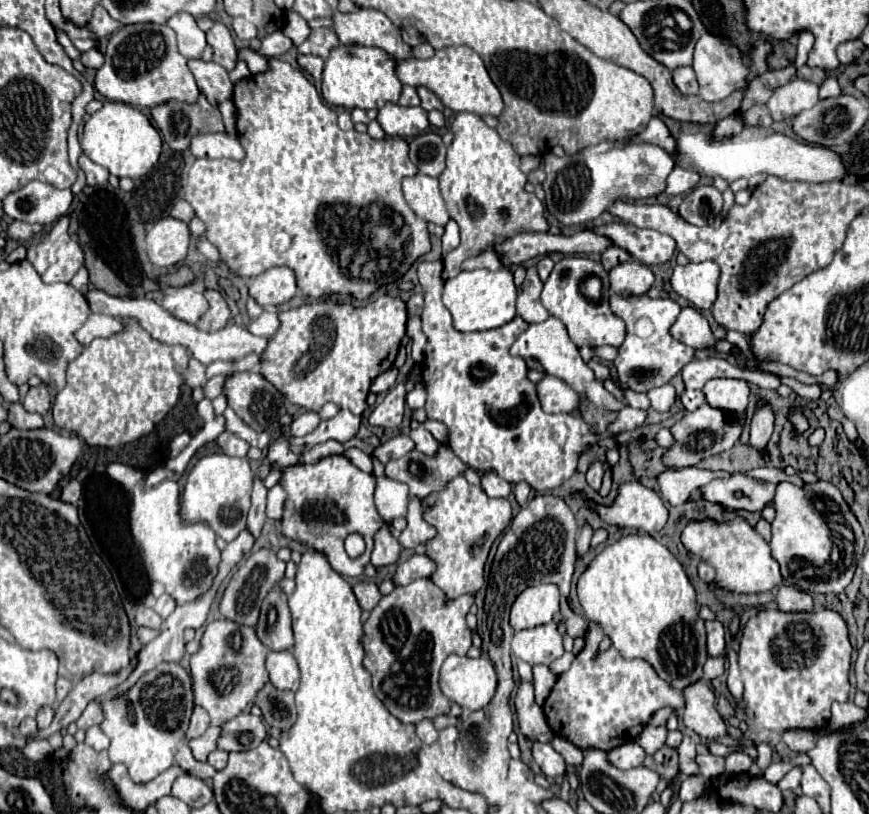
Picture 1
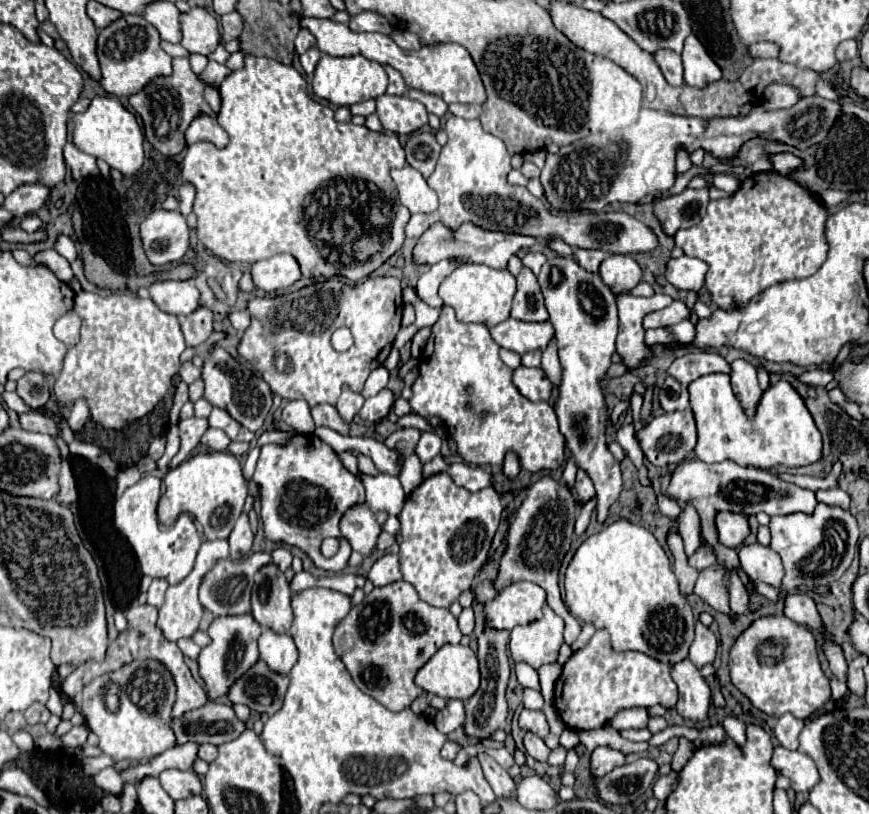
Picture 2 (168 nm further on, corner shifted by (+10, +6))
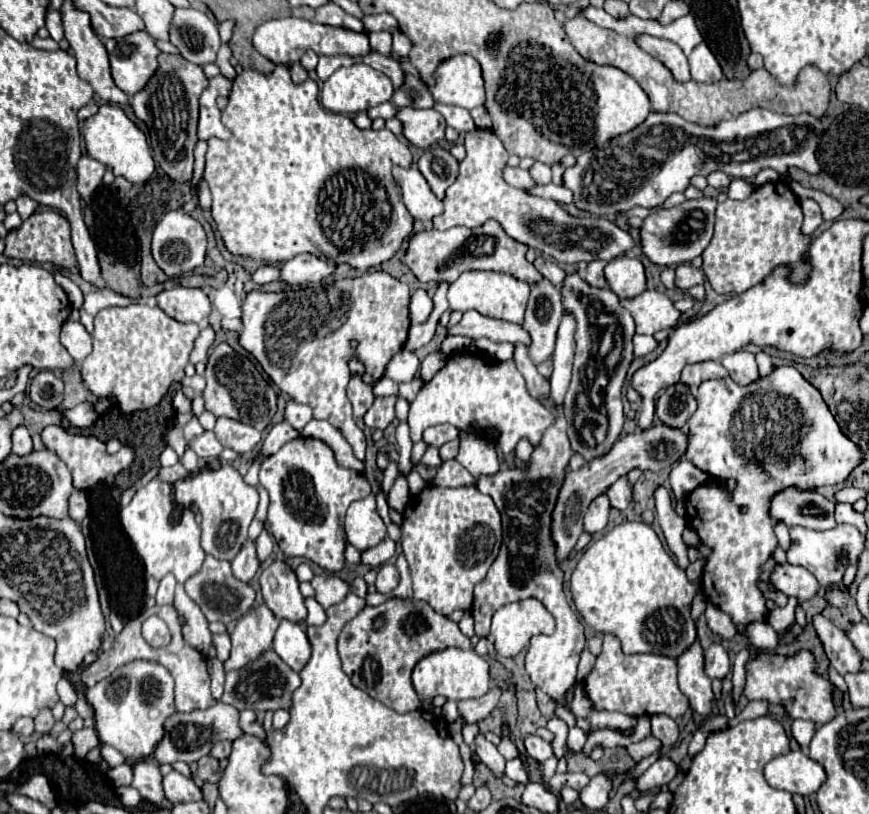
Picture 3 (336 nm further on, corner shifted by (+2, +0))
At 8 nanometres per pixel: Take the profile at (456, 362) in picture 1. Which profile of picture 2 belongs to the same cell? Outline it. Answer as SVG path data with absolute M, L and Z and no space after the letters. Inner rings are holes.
M443 306L441 318L435 322L431 338L419 358L419 378L411 386L411 412L421 418L439 418L455 438L459 456L469 464L503 466L505 454L515 452L521 460L521 468L529 472L539 472L543 468L555 470L565 460L565 438L559 432L555 410L547 402L531 402L521 396L511 382L511 374L513 370L499 358L499 346L491 338L489 328L485 324L459 322L455 318L455 310L451 306Z

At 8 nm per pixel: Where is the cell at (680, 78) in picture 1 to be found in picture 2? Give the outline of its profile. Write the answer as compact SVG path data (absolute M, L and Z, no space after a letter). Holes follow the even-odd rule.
M661 48L659 52L653 54L655 62L659 64L665 80L671 84L671 86L681 86L685 80L683 80L683 64L681 64L681 56L677 52L671 52L667 48Z

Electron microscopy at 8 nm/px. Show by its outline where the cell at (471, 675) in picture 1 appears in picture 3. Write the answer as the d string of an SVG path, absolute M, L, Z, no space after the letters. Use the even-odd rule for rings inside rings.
M447 648L443 652L429 654L427 658L421 658L417 666L413 668L413 686L415 692L427 700L437 694L445 696L447 700L469 700L469 698L481 698L491 690L491 676L489 676L489 664L485 658L481 658L473 648L461 650L461 648Z

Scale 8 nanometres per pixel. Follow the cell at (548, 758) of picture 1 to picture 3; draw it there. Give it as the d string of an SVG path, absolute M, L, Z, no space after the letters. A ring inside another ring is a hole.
M535 734L525 740L525 750L527 750L527 754L529 754L531 758L535 758L537 762L545 762L549 756L553 756L551 744L545 742L543 738L535 736Z

